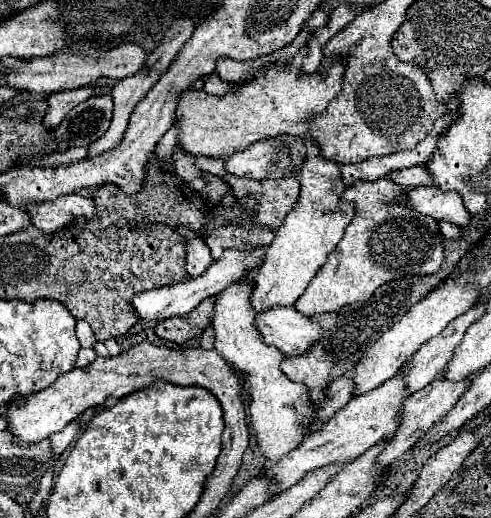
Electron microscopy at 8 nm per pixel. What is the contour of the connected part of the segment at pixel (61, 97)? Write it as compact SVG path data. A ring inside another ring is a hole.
M82 87L82 89L60 89L50 93L50 109L46 113L44 123L48 127L60 125L60 121L78 105L88 101L90 97L98 97L100 89L98 87Z

